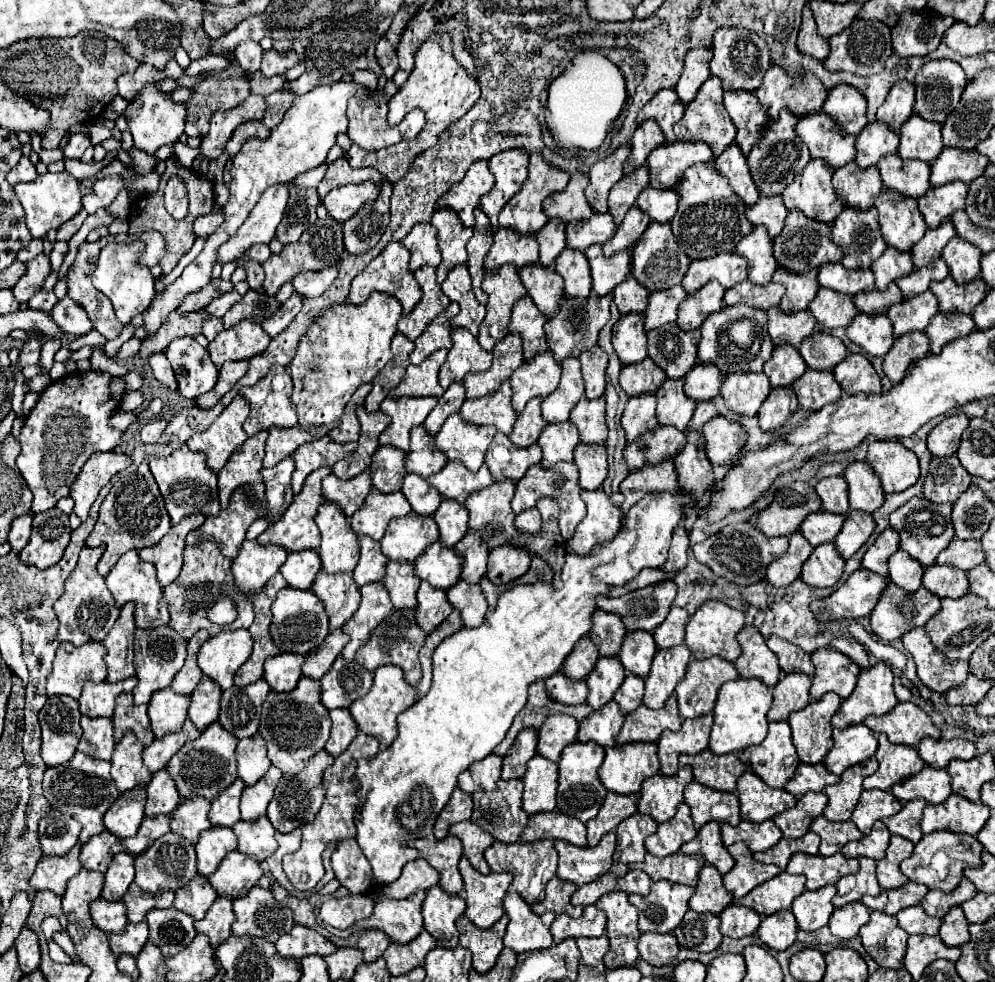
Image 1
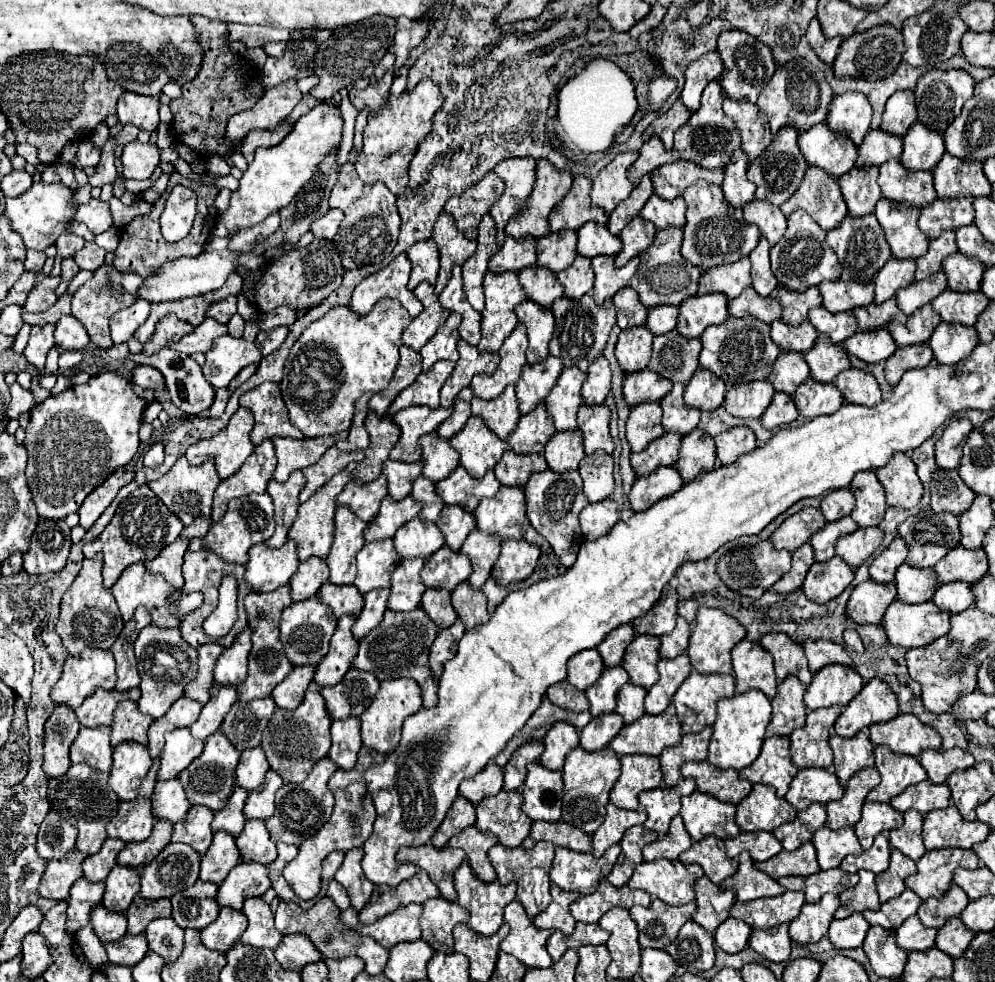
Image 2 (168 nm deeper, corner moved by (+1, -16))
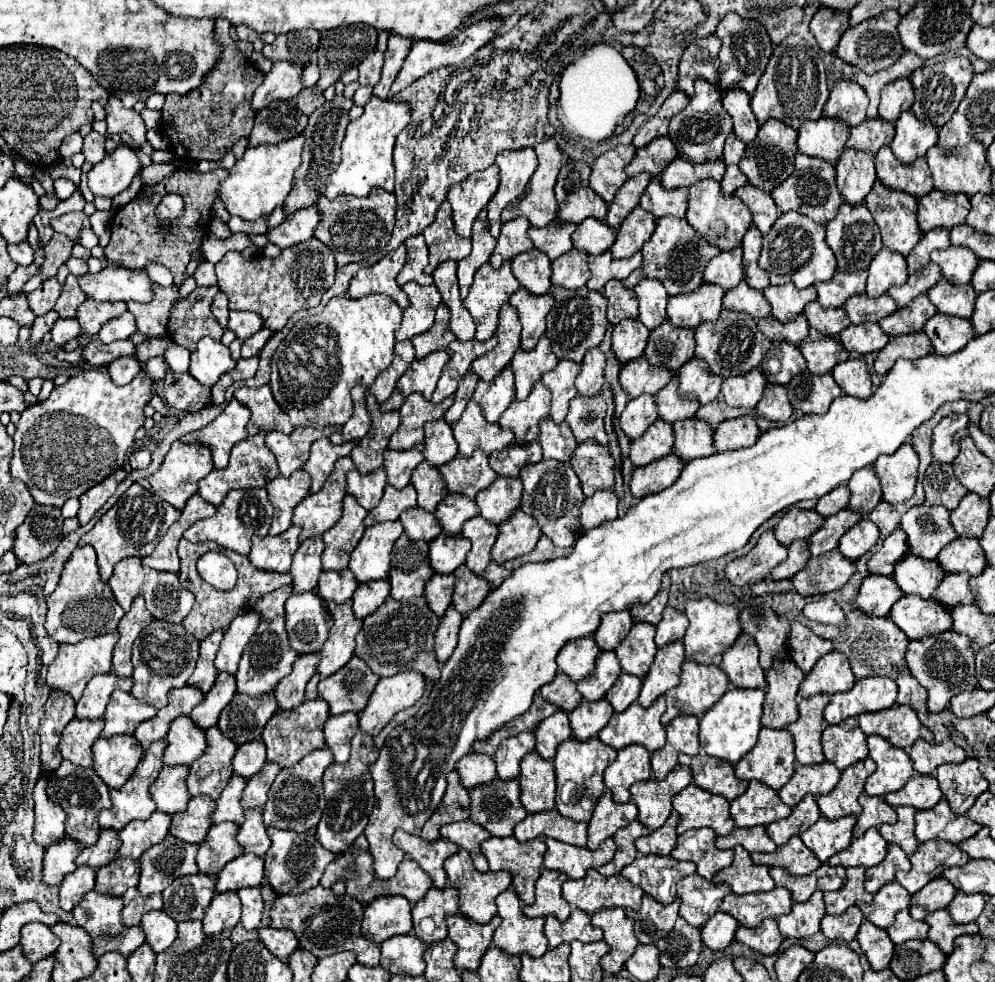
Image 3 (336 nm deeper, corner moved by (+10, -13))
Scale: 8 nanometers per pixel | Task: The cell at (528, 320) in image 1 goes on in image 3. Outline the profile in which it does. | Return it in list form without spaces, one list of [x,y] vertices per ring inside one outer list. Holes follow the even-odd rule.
[[[518,289],[510,297],[510,305],[518,311],[520,323],[522,323],[522,341],[520,347],[526,351],[532,351],[538,343],[538,339],[544,335],[544,317],[552,309],[552,297],[550,295],[532,295],[526,289]]]

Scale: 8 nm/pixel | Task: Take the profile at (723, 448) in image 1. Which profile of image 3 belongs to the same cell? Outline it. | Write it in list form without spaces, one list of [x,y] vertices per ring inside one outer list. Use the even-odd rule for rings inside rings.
[[[750,415],[728,419],[716,427],[714,447],[716,451],[734,451],[734,449],[750,447],[756,443],[758,435],[760,435],[760,429]]]

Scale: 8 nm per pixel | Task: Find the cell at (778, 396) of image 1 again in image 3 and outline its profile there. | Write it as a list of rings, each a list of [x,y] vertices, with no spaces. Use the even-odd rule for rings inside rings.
[[[770,385],[764,389],[762,401],[756,405],[756,413],[768,421],[786,423],[792,417],[792,405],[786,397],[786,389],[782,385]]]

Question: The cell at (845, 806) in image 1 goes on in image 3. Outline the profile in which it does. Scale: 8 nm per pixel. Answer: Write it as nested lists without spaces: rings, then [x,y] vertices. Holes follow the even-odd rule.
[[[870,757],[844,769],[834,791],[816,799],[822,815],[830,821],[846,817],[846,815],[860,815],[858,795],[864,791],[864,781],[874,771],[876,771],[876,765]]]

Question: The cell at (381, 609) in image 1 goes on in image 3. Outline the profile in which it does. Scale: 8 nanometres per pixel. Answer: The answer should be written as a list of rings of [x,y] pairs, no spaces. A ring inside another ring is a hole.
[[[380,579],[380,581],[368,581],[366,585],[360,585],[352,597],[352,607],[354,607],[354,617],[356,619],[364,619],[370,613],[374,613],[382,601],[388,597],[390,591],[390,583],[388,579]]]

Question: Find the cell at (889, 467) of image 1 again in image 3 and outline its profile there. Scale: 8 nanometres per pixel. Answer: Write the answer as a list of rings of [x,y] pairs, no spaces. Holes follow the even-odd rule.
[[[904,443],[896,453],[882,455],[874,463],[882,485],[882,499],[888,503],[904,503],[914,495],[918,475],[918,455],[910,443]]]

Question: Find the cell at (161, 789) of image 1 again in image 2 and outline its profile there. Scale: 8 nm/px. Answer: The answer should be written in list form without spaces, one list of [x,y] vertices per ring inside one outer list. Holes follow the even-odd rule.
[[[179,778],[165,780],[165,782],[159,780],[155,784],[151,802],[153,802],[153,814],[155,814],[155,818],[169,820],[171,824],[185,820],[187,810],[191,808],[191,804],[189,804],[189,800],[185,796],[185,790],[179,784]]]

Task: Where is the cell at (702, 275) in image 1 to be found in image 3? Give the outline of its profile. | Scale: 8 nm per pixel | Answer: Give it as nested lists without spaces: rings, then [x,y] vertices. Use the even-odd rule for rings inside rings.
[[[730,249],[716,255],[704,269],[704,281],[724,287],[726,291],[736,287],[744,279],[742,269],[742,249]]]

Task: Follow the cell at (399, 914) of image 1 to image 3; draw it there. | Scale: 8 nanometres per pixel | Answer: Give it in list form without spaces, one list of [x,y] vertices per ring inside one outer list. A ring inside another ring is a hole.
[[[378,897],[364,909],[362,935],[378,945],[394,935],[406,935],[412,929],[410,911],[406,897]]]

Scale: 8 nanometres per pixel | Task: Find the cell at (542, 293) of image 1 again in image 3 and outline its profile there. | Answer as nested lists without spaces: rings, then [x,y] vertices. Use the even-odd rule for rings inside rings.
[[[538,249],[520,253],[518,257],[514,257],[512,259],[512,273],[520,281],[520,285],[534,295],[544,295],[552,287],[550,259]]]

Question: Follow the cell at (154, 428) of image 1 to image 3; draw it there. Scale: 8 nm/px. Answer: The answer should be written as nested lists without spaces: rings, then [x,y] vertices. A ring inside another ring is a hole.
[[[142,449],[142,451],[132,453],[130,455],[130,465],[132,465],[132,469],[146,469],[150,465],[150,451]]]

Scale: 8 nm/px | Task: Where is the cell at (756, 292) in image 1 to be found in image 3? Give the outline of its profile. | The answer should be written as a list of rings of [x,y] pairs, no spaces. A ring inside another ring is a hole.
[[[744,281],[726,291],[722,305],[724,305],[724,309],[730,309],[730,311],[750,313],[754,319],[762,319],[762,317],[770,315],[770,303],[762,295],[762,291],[750,289]]]

